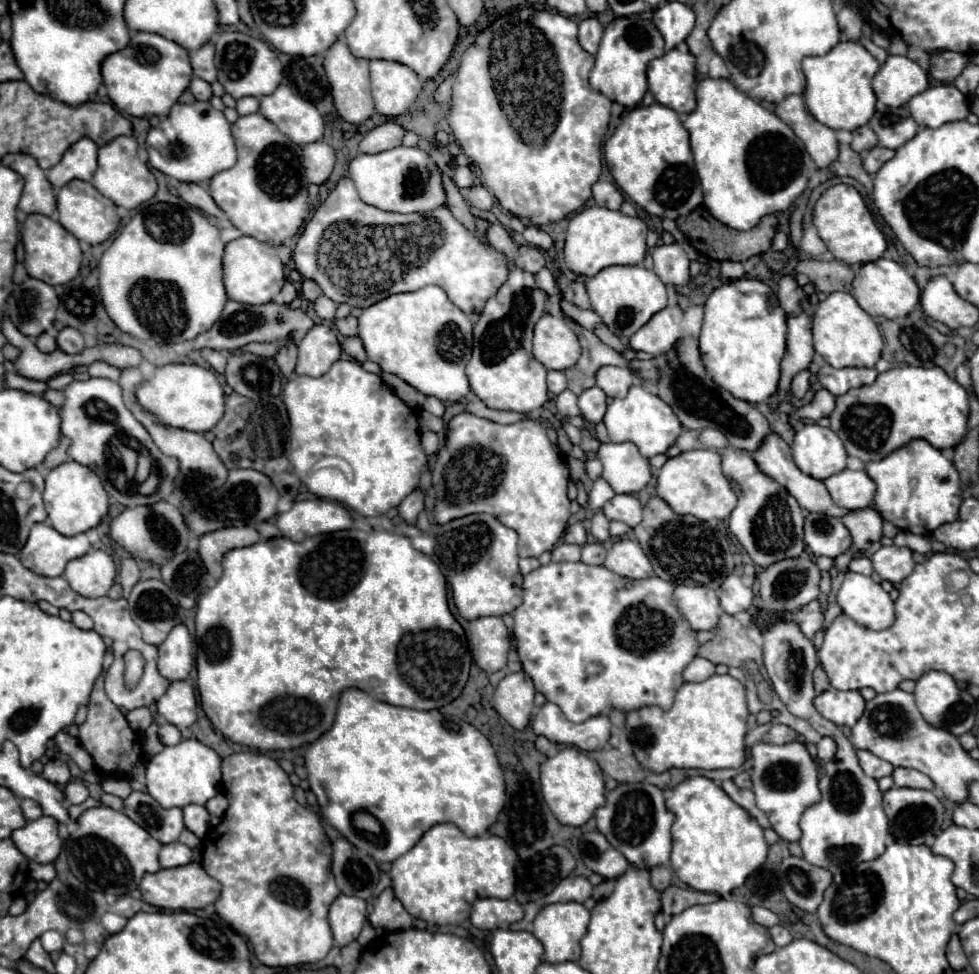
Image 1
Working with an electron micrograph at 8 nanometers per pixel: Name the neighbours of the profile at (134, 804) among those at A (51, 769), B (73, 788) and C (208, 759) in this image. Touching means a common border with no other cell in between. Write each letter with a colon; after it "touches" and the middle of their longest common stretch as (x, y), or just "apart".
A: apart
B: apart
C: touches (160, 803)

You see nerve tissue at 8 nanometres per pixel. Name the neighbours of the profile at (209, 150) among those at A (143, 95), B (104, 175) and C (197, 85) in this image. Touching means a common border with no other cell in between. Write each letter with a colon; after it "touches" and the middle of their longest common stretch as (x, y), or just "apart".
A: touches (170, 111)
B: touches (149, 165)
C: touches (204, 100)

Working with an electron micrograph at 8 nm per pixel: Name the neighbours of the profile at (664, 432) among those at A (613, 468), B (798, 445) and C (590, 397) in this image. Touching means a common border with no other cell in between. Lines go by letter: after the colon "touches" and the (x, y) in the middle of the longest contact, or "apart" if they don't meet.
A: touches (632, 443)
B: apart
C: touches (605, 410)

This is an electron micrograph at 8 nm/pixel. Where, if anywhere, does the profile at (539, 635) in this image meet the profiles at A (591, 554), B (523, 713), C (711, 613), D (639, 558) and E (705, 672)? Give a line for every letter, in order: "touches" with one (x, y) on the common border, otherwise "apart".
A: touches (590, 564)
B: touches (530, 679)
C: touches (681, 613)
D: touches (623, 575)
E: touches (685, 667)

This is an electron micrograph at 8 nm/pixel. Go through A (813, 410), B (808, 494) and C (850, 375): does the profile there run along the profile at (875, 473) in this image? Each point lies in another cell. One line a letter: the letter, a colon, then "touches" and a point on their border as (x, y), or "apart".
A: apart
B: apart
C: apart

